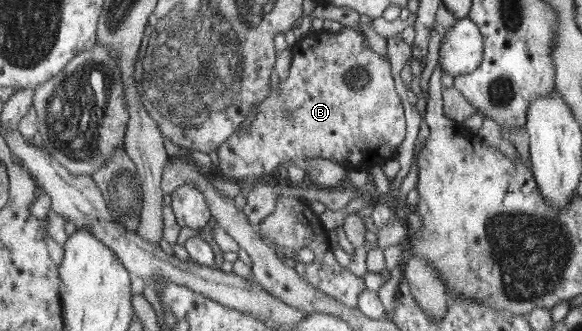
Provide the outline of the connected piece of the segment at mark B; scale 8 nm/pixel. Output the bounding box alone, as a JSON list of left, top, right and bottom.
[218,29,406,180]

